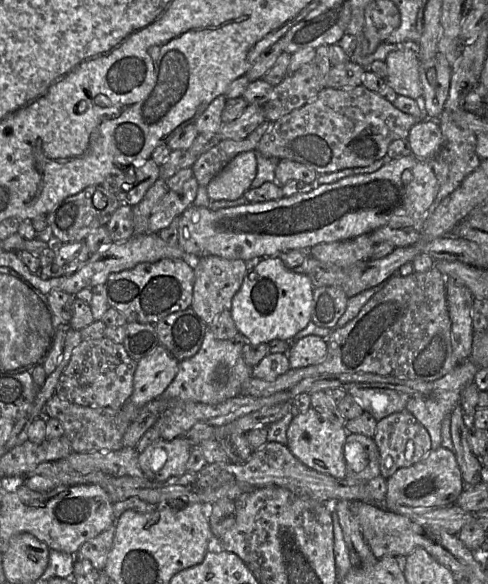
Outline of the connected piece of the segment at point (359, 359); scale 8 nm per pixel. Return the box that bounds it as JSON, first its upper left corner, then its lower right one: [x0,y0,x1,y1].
[241,268,456,397]

